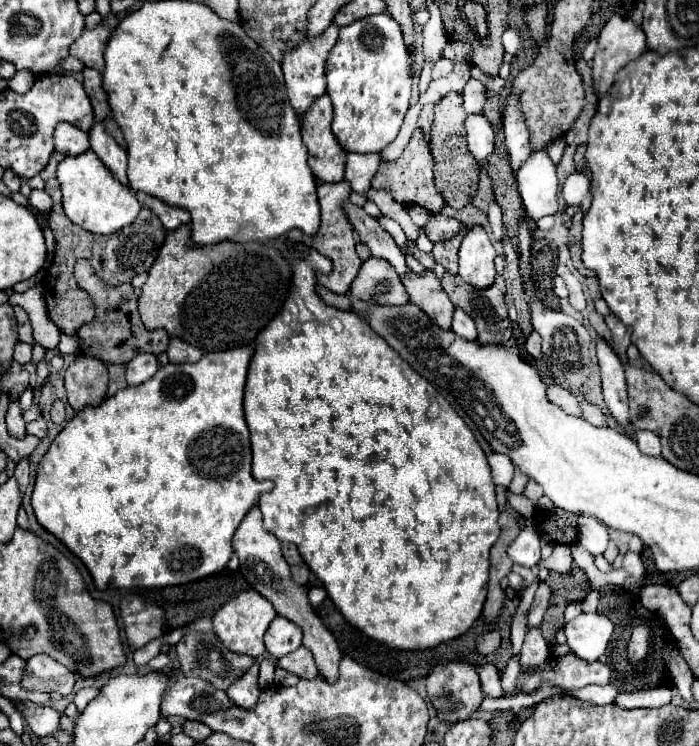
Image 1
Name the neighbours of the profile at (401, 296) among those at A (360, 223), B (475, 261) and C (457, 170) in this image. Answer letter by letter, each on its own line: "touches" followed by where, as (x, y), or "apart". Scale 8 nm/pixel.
A: touches (388, 263)
B: apart
C: apart

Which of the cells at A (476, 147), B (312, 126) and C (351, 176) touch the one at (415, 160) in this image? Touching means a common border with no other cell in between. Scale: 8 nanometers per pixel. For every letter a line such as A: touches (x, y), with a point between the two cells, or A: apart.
A: apart
B: apart
C: touches (374, 174)

